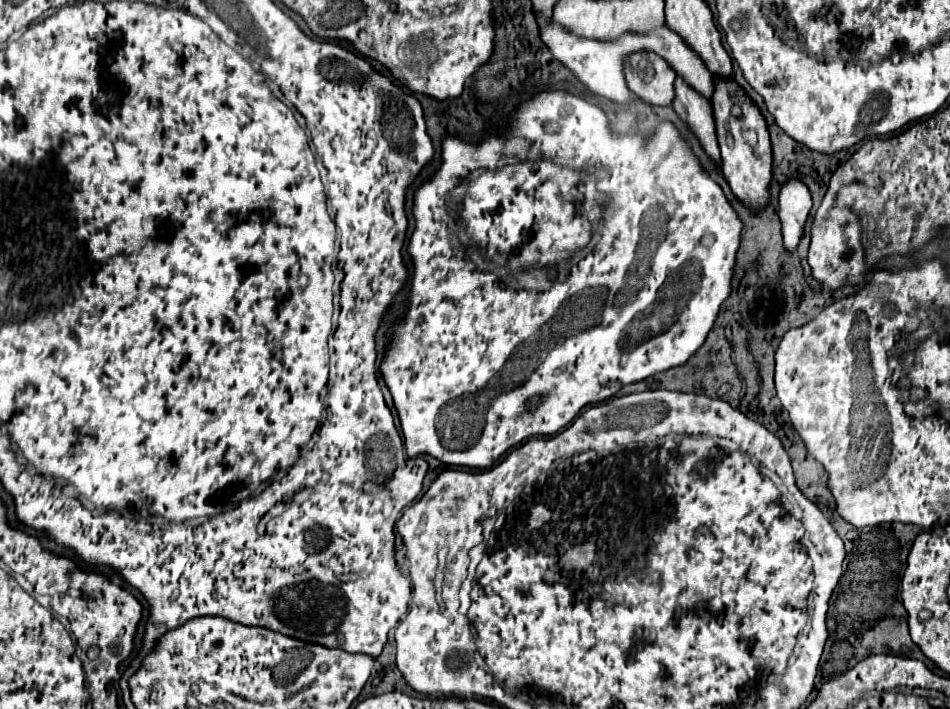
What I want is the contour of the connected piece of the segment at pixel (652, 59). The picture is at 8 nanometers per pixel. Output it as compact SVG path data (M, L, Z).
M633 54L625 64L625 78L637 98L651 106L671 106L675 74L657 54Z

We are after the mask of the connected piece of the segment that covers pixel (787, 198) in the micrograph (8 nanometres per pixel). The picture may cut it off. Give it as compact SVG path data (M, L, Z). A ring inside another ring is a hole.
M791 180L781 188L779 194L779 218L783 224L783 240L785 250L795 254L799 240L803 236L803 228L811 210L811 194L803 182Z

